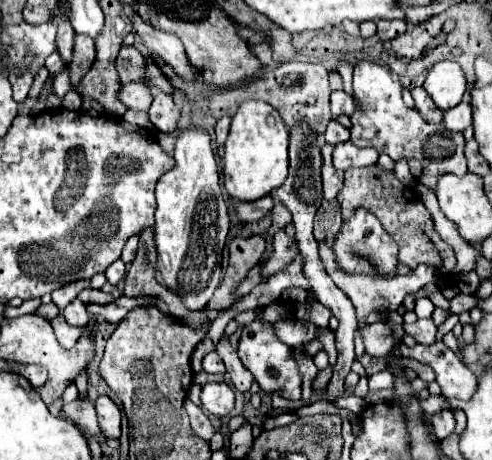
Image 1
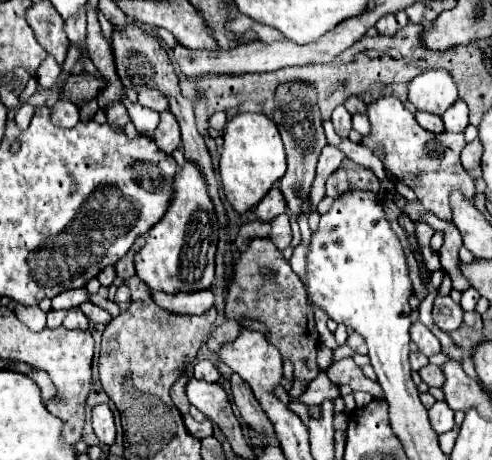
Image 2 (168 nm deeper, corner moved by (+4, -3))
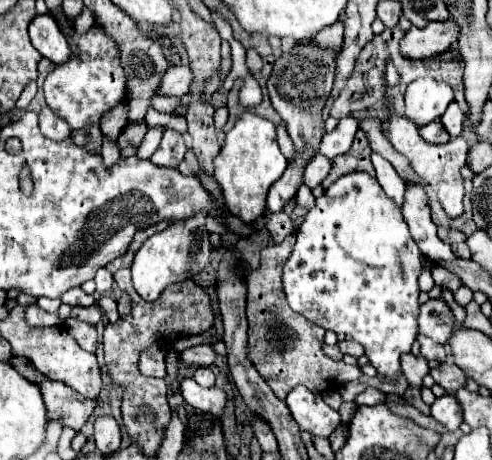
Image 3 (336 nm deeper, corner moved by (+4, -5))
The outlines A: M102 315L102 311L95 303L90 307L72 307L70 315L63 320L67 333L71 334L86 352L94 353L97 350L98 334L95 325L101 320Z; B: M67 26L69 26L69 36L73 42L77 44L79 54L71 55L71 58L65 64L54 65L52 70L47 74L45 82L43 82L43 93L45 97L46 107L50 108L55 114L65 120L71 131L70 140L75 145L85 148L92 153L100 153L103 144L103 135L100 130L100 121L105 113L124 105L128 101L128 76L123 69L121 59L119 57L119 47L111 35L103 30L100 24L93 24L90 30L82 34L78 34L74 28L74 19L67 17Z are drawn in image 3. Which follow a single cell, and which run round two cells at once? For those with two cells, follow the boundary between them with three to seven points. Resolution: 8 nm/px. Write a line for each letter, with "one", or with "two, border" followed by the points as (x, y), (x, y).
A: two, border (68, 316), (81, 321), (94, 325)
B: two, border (99, 125), (92, 124), (84, 128), (72, 130)

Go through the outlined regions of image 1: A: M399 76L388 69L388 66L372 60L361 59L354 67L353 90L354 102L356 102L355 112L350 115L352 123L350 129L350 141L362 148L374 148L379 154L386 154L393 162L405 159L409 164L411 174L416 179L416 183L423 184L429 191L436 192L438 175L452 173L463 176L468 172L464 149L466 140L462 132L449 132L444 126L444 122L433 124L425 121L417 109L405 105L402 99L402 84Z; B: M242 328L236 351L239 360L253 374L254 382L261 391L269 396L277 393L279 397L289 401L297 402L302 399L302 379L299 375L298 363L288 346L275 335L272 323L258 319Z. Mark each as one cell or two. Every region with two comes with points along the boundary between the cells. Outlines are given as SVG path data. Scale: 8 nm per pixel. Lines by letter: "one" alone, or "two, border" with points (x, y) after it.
A: one
B: one

